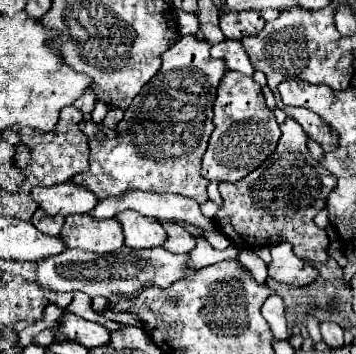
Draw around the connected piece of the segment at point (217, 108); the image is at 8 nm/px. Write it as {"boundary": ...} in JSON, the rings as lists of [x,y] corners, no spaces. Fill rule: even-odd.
{"boundary":[[[228,70],[218,86],[218,96],[214,100],[214,132],[202,158],[200,172],[206,180],[238,182],[274,152],[278,138],[280,126],[274,118],[274,112],[266,106],[262,88],[254,82],[252,76],[242,76],[240,72]]]}

